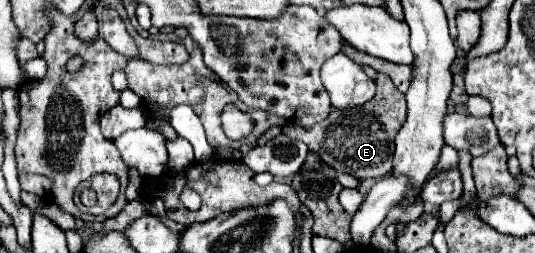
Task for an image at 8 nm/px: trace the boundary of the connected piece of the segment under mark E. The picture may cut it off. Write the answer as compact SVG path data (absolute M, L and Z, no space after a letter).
M379 74L375 84L375 100L359 108L359 112L339 112L333 108L327 120L311 128L301 128L299 124L287 122L283 126L283 132L291 138L303 140L309 146L309 150L317 152L321 160L333 166L337 172L349 172L357 178L383 178L391 174L395 136L407 118L407 104L405 96L395 88L387 74Z

